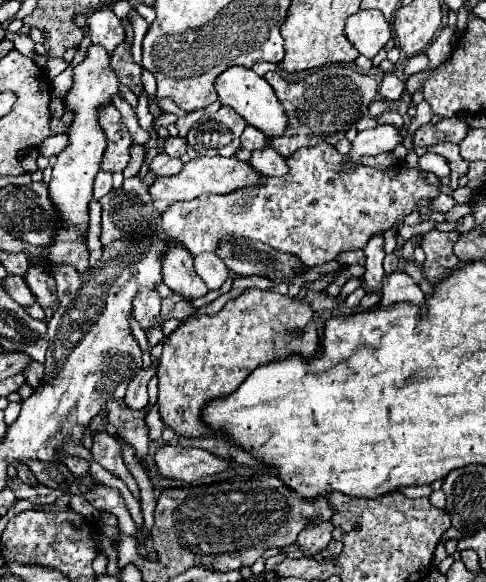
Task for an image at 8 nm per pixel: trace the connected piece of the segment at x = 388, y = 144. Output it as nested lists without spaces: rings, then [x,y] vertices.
[[[377,124],[373,130],[359,132],[359,136],[353,140],[349,160],[353,164],[359,164],[361,156],[375,156],[381,152],[393,152],[399,142],[401,142],[401,136],[399,136],[397,126]]]

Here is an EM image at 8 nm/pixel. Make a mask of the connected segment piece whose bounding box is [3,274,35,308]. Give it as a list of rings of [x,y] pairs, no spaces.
[[[9,274],[9,276],[3,280],[3,288],[5,288],[5,290],[9,292],[9,296],[11,296],[15,302],[19,302],[21,306],[29,308],[29,306],[35,304],[35,296],[33,296],[33,292],[29,290],[27,282],[25,282],[21,276]]]

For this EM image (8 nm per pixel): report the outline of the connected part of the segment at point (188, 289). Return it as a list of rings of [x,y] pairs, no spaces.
[[[169,248],[163,260],[163,282],[179,296],[199,298],[209,292],[201,276],[193,268],[193,256],[185,248]]]

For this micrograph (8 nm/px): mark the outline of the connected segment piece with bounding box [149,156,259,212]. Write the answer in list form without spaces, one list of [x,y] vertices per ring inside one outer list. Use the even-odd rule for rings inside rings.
[[[197,156],[183,164],[183,170],[175,176],[161,176],[155,178],[153,186],[149,188],[153,206],[157,212],[163,212],[169,204],[179,200],[193,200],[199,194],[211,192],[211,194],[227,194],[233,190],[239,190],[243,186],[251,186],[259,182],[259,174],[251,170],[251,166],[237,158],[225,158],[225,156]]]

